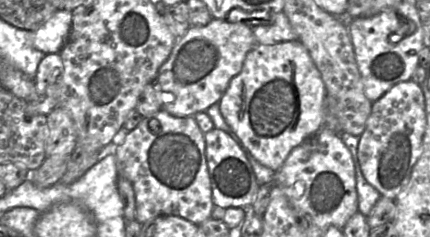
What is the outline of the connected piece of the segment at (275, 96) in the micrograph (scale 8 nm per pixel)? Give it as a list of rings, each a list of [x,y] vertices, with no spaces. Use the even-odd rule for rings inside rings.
[[[299,41],[257,44],[218,102],[220,112],[240,143],[262,165],[277,171],[290,152],[323,128],[327,95],[321,74]]]

